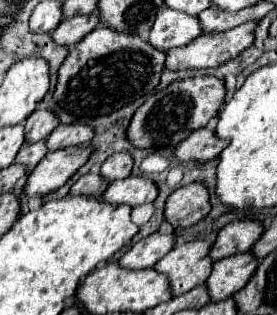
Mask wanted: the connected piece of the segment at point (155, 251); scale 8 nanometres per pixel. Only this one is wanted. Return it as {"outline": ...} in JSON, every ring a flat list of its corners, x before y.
{"outline":[[150,234,148,238,136,242,128,252,122,254,118,260,118,266,126,270,142,270,152,268,166,252,170,252,174,246,172,234]]}

